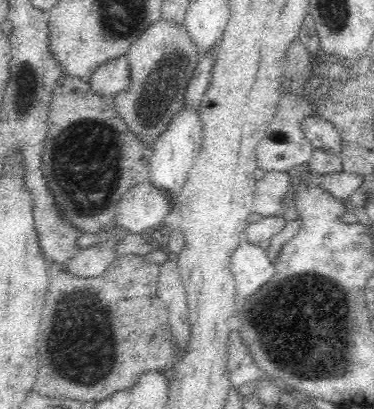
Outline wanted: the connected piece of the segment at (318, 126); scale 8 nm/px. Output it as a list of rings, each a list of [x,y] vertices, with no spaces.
[[[305,116],[301,120],[301,131],[314,149],[323,149],[329,153],[341,151],[341,137],[335,125],[317,116]]]

